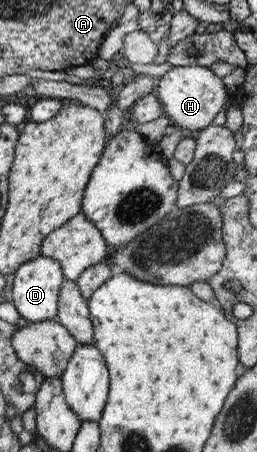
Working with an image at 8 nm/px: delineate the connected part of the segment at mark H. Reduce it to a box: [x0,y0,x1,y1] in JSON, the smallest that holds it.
[152,65,229,134]

